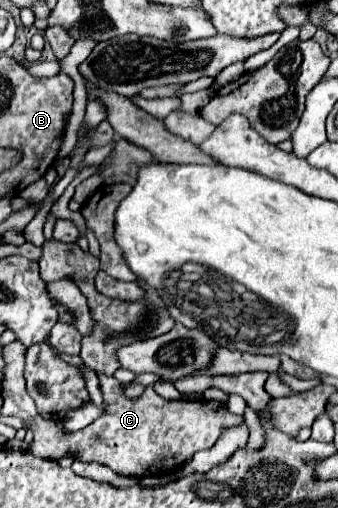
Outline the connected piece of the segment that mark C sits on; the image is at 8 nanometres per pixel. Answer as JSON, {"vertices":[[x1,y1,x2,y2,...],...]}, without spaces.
{"vertices":[[99,374,99,380,101,380,101,392,103,392,103,398,107,402,107,410,103,416,99,416,93,424,89,424,87,428,83,430,77,430,77,432,71,432,67,436,63,436,63,424,61,422,49,422,45,418,41,418,37,414,37,420,27,426,33,430,35,434,35,440,33,440,33,446,29,448,33,452,33,456,39,456,39,458,45,458,45,460,59,460,63,458,69,450,73,450,77,454,79,460,85,460,85,462,99,462,99,464,105,464,109,466,111,470,115,470,117,474,123,474,123,476,143,476,143,474,157,474,157,472,167,472,167,470,173,470,185,462,191,460,191,456,197,452,197,450,205,450,205,448,211,448,217,438,221,436,221,432,229,426,235,426,241,422,241,416,235,416,235,414,229,414,225,404,219,404,219,402,207,402,207,400,165,400,161,398,151,386,145,388,145,392,137,398,137,400,129,400,125,394,123,394,123,388,121,384,113,378,113,376,105,376,105,374]]}

